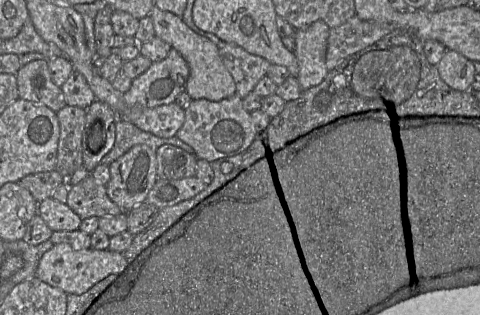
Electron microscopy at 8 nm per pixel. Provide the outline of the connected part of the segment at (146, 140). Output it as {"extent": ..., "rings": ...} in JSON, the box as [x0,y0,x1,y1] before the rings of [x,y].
{"extent":[100,118,194,165],"rings":[[[117,118],[114,146],[102,158],[100,164],[110,165],[113,161],[123,156],[136,145],[147,145],[154,151],[163,145],[173,145],[182,149],[183,151],[186,151],[189,154],[194,154],[194,150],[189,145],[178,139],[176,136],[171,138],[160,138],[139,129],[128,121]]]}

